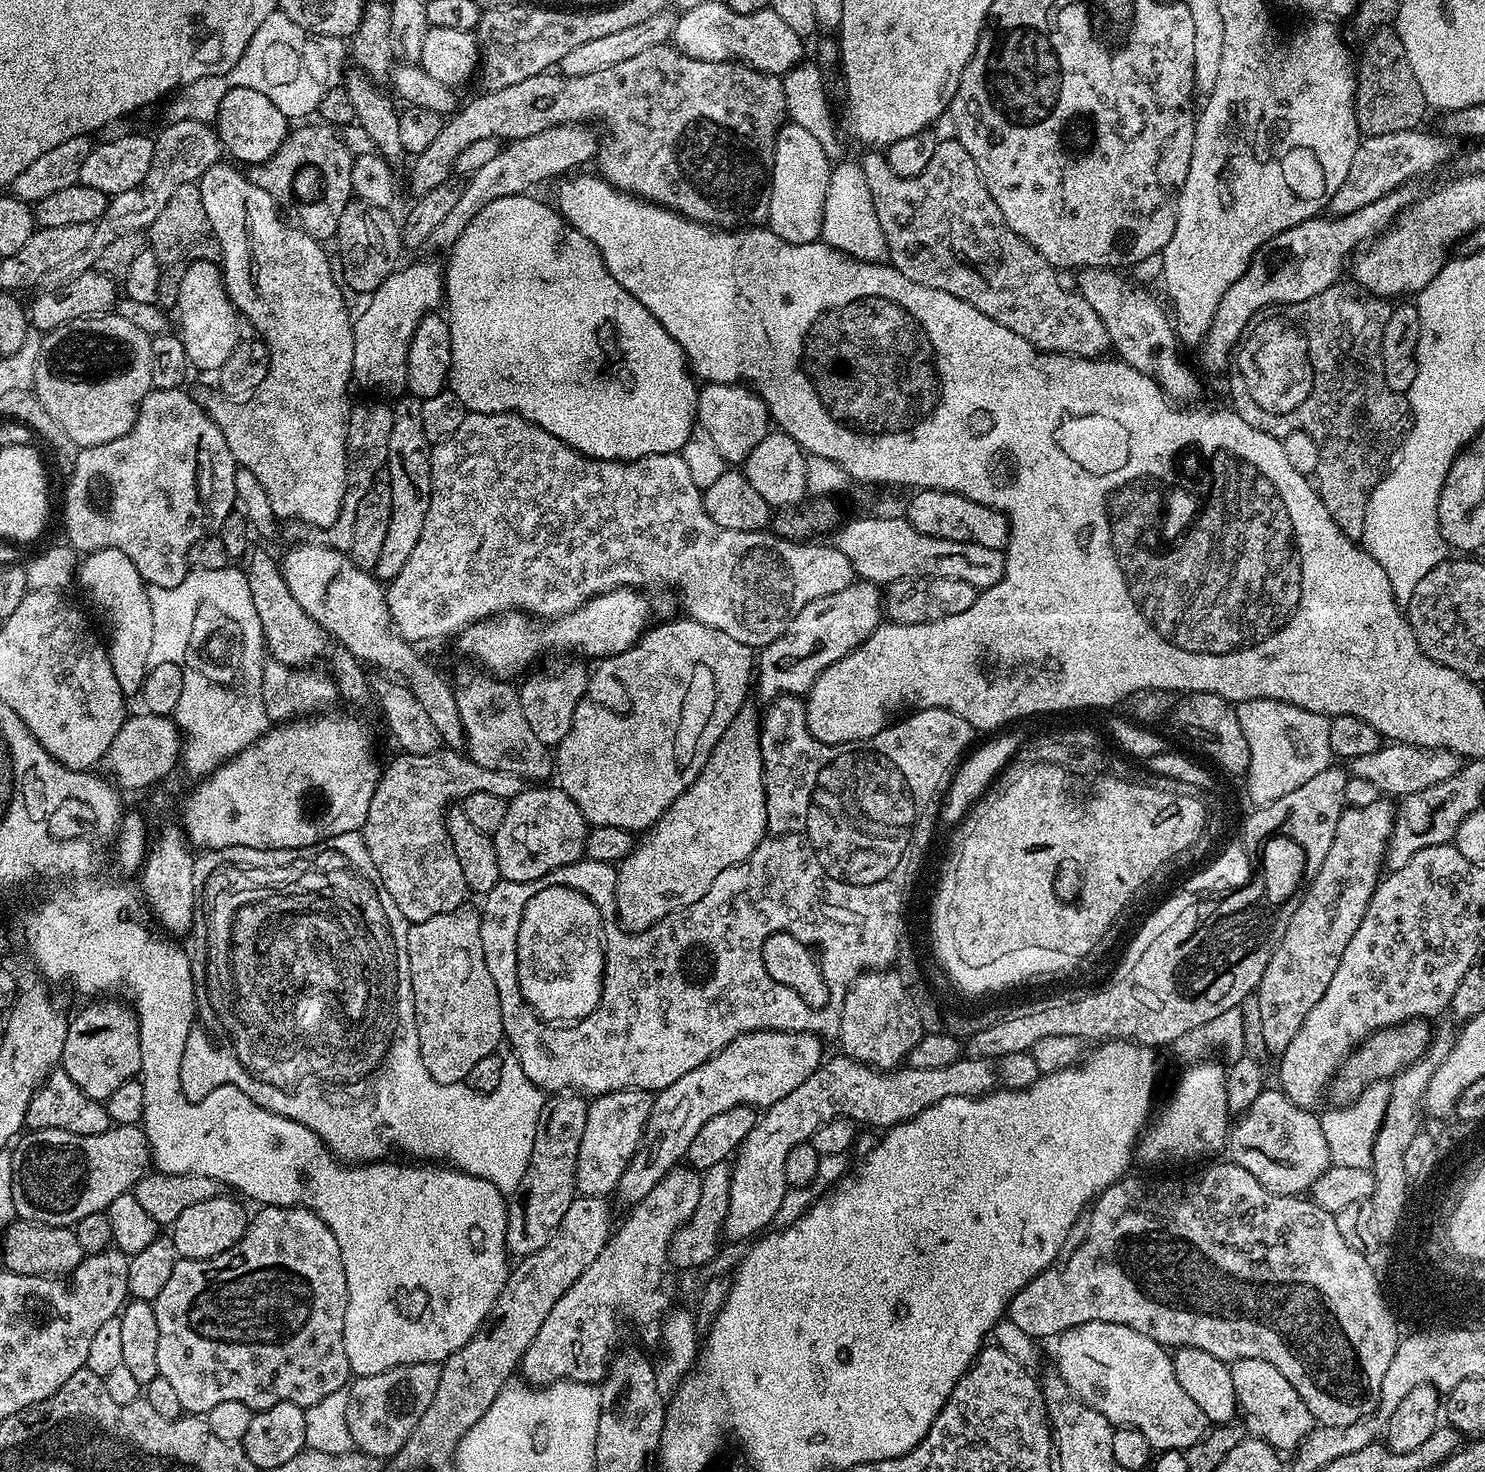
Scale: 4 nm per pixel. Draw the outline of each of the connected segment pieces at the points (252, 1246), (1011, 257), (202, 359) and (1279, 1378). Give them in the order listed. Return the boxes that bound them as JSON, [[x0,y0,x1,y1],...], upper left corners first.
[[154,1204,352,1414],[862,140,1112,358],[174,259,238,373],[1231,1358,1314,1454]]

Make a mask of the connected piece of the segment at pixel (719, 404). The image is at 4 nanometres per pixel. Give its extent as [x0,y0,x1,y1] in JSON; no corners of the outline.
[696,383,770,466]

